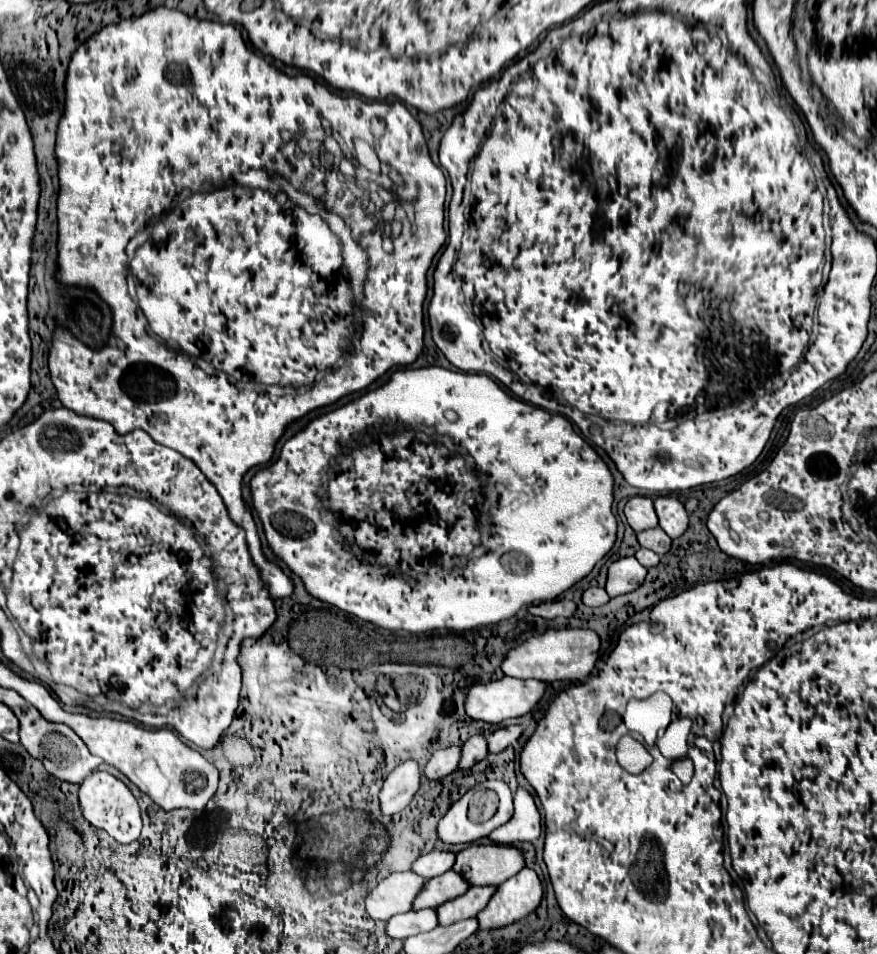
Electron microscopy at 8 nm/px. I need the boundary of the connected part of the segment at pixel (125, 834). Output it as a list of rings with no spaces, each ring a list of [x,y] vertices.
[[[93,771],[81,783],[79,803],[81,803],[85,819],[95,827],[105,829],[115,841],[131,843],[139,837],[139,833],[141,833],[141,815],[139,815],[137,799],[129,791],[129,787],[123,781],[119,781],[117,777],[113,777],[109,773],[103,773],[103,771]]]

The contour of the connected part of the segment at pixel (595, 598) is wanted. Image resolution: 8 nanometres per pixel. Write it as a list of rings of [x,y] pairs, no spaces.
[[[589,587],[589,589],[583,593],[583,603],[585,603],[587,607],[603,607],[603,605],[607,605],[609,599],[611,599],[611,597],[609,597],[607,591],[601,589],[601,587]]]

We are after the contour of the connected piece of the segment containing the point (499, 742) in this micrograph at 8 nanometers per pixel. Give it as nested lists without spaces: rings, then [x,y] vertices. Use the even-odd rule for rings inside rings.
[[[505,725],[505,727],[499,727],[487,739],[489,741],[489,751],[491,753],[499,753],[507,745],[515,743],[521,735],[523,735],[523,727],[521,725]]]

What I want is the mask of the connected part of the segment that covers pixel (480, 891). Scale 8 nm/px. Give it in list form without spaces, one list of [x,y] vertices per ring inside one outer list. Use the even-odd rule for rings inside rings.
[[[471,887],[465,895],[439,905],[437,907],[439,925],[451,925],[469,917],[477,917],[477,913],[487,905],[493,893],[495,887]]]

